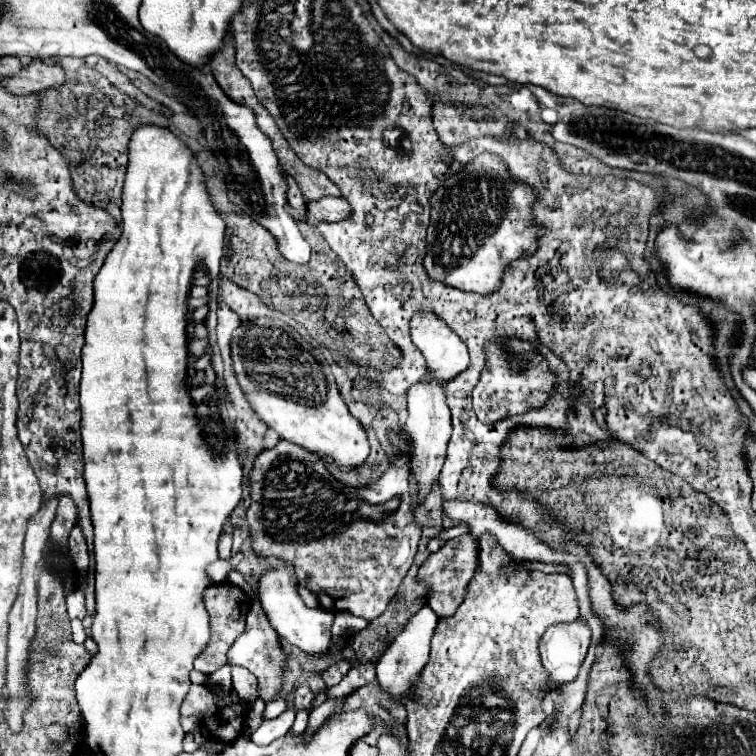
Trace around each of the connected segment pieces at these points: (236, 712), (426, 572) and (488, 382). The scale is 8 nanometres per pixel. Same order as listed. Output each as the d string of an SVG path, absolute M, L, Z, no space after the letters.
M191 686L183 706L183 716L199 716L203 726L223 742L231 742L243 730L243 714L247 702L241 700L235 690L229 694L215 694L207 686Z
M461 536L461 538L451 538L447 540L447 544L431 554L425 564L421 566L419 570L419 580L425 584L429 596L427 596L427 602L431 606L431 610L439 616L439 618L445 618L445 616L453 616L457 606L465 600L465 590L467 590L467 584L471 582L473 578L473 572L475 572L475 560L477 560L477 546L475 546L475 540L473 536Z
M517 336L503 338L501 342L489 342L485 346L485 356L485 368L481 372L477 386L473 388L475 414L483 424L493 424L541 408L555 392L557 376L531 342L525 342Z

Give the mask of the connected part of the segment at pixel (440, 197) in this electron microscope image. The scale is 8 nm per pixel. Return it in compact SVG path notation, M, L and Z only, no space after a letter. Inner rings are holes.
M485 152L471 160L463 170L451 174L439 190L431 196L431 222L427 228L427 250L423 266L429 278L443 282L447 286L459 288L463 292L475 292L489 296L501 288L503 270L511 266L513 260L533 256L537 250L537 240L541 238L541 228L533 220L533 204L537 202L537 192L529 184L521 184L509 174L509 168L501 158Z

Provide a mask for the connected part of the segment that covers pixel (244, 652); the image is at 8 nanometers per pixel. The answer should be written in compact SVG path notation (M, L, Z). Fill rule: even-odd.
M255 600L251 604L251 610L247 614L247 628L245 632L233 642L229 648L229 662L235 666L247 666L257 680L259 680L259 698L265 702L271 702L281 692L281 674L285 672L285 654L281 646L277 644L277 636L273 636L273 628L261 608L261 604Z

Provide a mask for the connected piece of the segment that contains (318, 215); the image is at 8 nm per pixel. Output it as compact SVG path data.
M321 198L317 202L309 202L309 216L319 222L341 222L349 218L353 208L345 198Z

